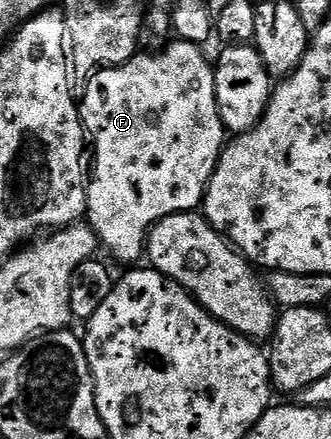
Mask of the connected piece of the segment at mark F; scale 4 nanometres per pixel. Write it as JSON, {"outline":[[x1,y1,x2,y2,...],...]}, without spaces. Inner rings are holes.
{"outline":[[175,39,174,44,170,44,167,48,162,48,159,52,146,52,143,51,141,54,136,54,128,62,118,65,117,68,100,68,89,80,85,81,84,88,86,88,86,93,80,96,80,115,82,117,82,126,86,129,89,139,92,141,92,152,94,148,94,173,91,171,88,176,88,183,86,185,86,216,88,217,89,227,94,229,95,236,98,237,99,245,103,249,107,248,116,259,122,264,133,265,135,262,133,260,143,259,144,253,146,251,146,237,149,236,151,228,158,223,159,220,168,218,169,216,175,216,177,212,193,212,199,207,206,199,206,187,210,185,210,179,214,173,214,167,218,164,218,157,222,155,222,149,228,140,228,133,226,127,222,124,222,119,220,118,220,110,218,109,218,103,216,102,216,82,214,81,214,64,211,61,206,61,206,56,201,47,197,44,189,44,183,40]]}

